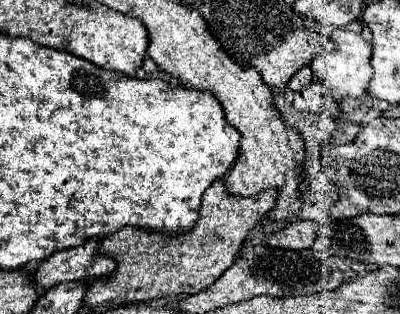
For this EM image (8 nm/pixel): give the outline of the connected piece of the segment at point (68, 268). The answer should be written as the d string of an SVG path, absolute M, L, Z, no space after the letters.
M89 239L79 247L53 253L33 273L43 289L51 289L63 281L83 281L113 273L117 263L111 257L97 257L99 239Z

